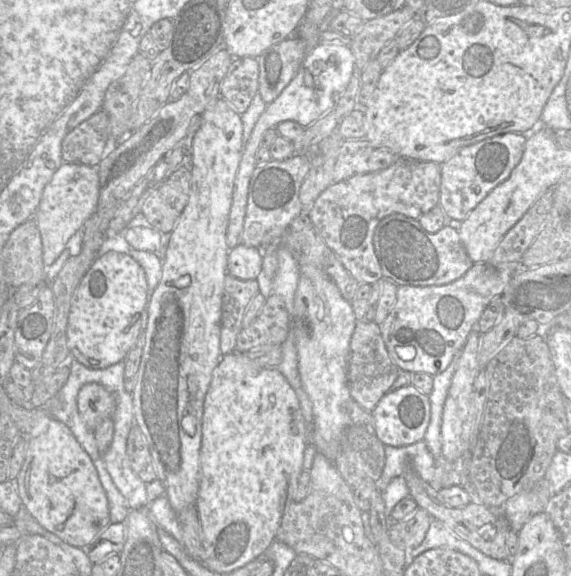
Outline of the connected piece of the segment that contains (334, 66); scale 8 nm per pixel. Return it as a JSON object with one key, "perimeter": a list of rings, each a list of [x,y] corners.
{"perimeter":[[[319,43],[305,56],[297,74],[281,94],[272,103],[267,105],[265,111],[257,120],[248,141],[244,144],[235,177],[232,205],[226,233],[226,243],[229,249],[233,249],[241,243],[248,188],[252,174],[256,168],[256,153],[261,146],[264,133],[270,128],[276,128],[279,123],[287,120],[298,122],[306,128],[329,111],[334,111],[336,101],[346,90],[354,70],[355,57],[349,46]]]}

